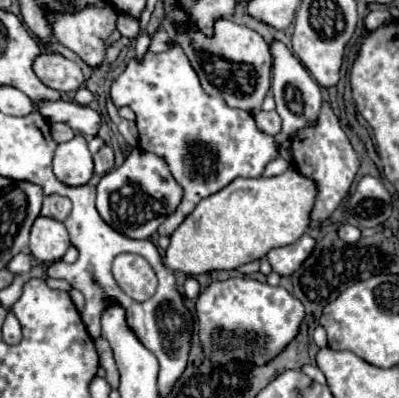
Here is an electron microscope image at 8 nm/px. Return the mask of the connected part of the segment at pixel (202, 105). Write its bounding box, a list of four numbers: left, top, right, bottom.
[111,44,279,236]

